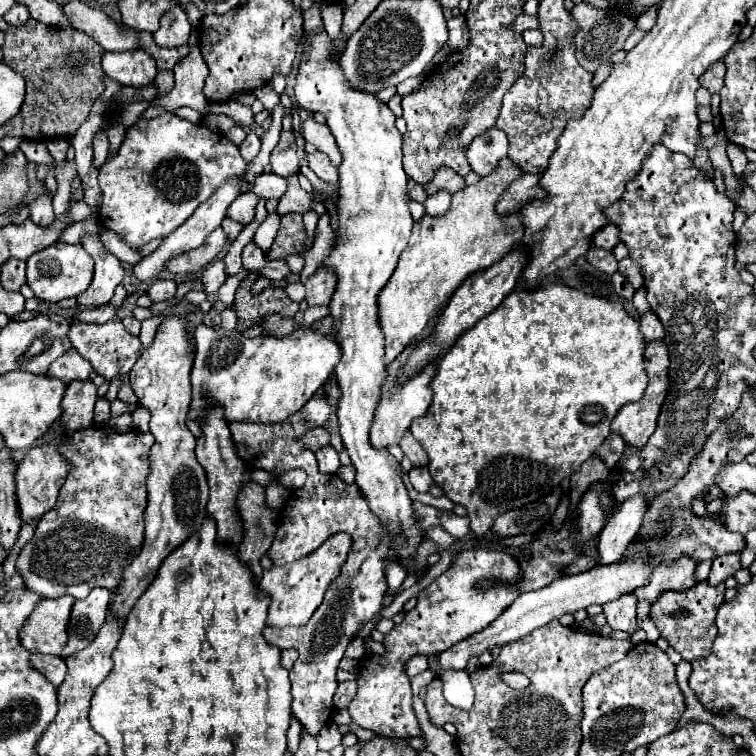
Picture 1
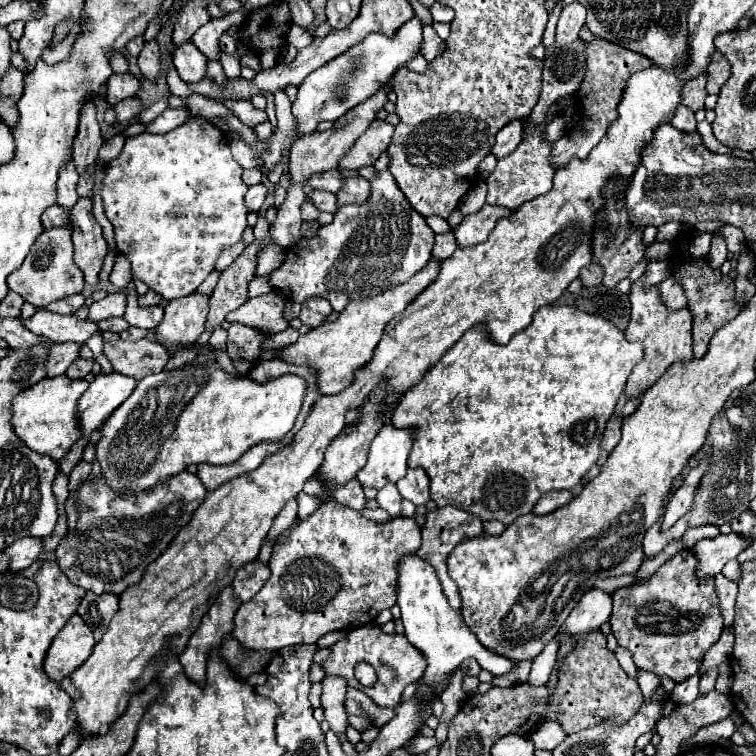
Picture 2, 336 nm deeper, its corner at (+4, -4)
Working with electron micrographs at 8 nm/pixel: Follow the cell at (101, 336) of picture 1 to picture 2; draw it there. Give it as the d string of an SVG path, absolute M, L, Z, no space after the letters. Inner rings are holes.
M142 338L138 342L104 342L104 354L116 372L136 380L160 372L170 358L168 350L152 338Z

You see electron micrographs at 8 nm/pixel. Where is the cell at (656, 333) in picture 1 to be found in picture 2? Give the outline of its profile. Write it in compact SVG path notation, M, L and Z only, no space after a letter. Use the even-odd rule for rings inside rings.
M668 276L664 282L660 282L660 292L664 304L668 308L684 308L686 306L686 294L682 288L682 282L678 276Z

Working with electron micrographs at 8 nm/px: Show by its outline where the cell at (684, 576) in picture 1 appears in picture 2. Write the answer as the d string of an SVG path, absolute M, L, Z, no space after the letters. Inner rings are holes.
M720 534L712 540L700 540L694 546L694 552L698 554L698 576L716 576L724 568L726 562L734 560L748 544L752 542L750 536L740 534Z

